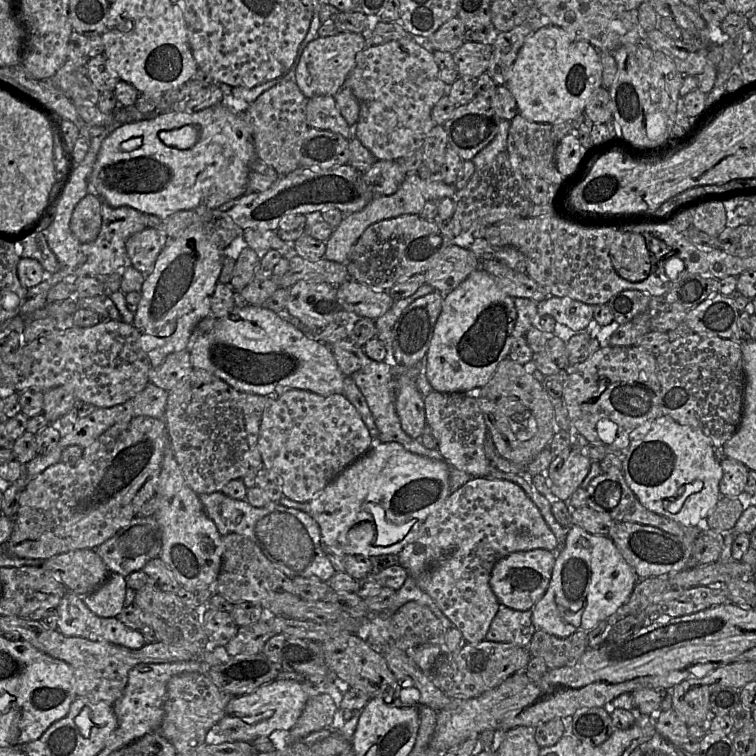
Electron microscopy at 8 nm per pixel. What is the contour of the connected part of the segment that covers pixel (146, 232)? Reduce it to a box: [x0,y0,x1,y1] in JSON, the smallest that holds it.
[125,228,168,276]

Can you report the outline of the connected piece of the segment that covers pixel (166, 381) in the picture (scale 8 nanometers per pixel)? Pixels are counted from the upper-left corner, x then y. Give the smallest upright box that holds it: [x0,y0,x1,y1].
[149,349,193,392]

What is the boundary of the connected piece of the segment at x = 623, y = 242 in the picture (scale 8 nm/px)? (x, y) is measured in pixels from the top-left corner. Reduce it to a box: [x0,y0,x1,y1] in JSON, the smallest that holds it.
[609,233,652,282]

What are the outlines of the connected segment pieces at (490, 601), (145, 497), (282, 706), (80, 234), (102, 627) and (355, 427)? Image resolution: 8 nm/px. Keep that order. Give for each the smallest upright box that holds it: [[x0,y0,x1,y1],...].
[[398,477,558,643],[5,416,168,559],[207,679,309,743],[70,194,102,243],[56,591,146,649],[260,390,373,503]]

